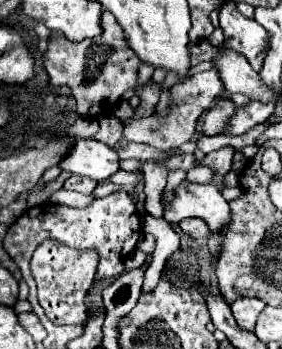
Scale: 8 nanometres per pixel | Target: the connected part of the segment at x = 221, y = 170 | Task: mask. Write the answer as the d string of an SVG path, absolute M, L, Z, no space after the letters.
M223 147L223 149L217 149L217 151L209 153L209 155L205 155L203 161L197 161L197 165L205 165L205 167L209 167L209 169L215 171L211 183L213 183L217 189L223 189L223 177L225 177L225 175L229 173L229 169L231 169L233 153L235 153L235 149Z

